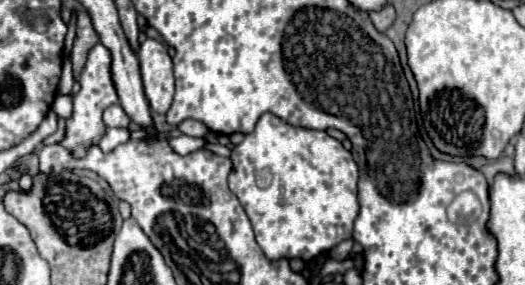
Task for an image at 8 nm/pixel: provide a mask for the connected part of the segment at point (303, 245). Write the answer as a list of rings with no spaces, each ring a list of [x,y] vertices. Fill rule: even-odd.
[[[264,113],[256,129],[232,149],[230,159],[234,163],[230,189],[240,199],[254,227],[256,243],[268,259],[300,257],[308,261],[352,237],[354,219],[358,215],[358,165],[352,159],[352,153],[326,131],[294,127],[276,115]]]

